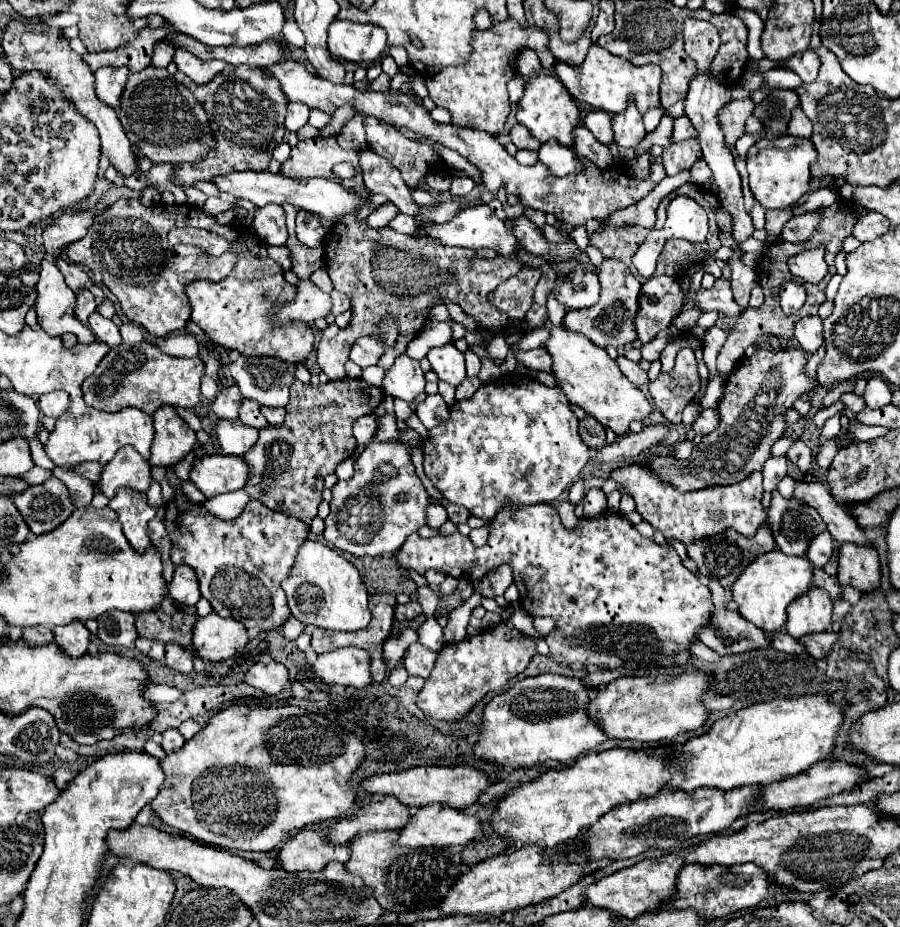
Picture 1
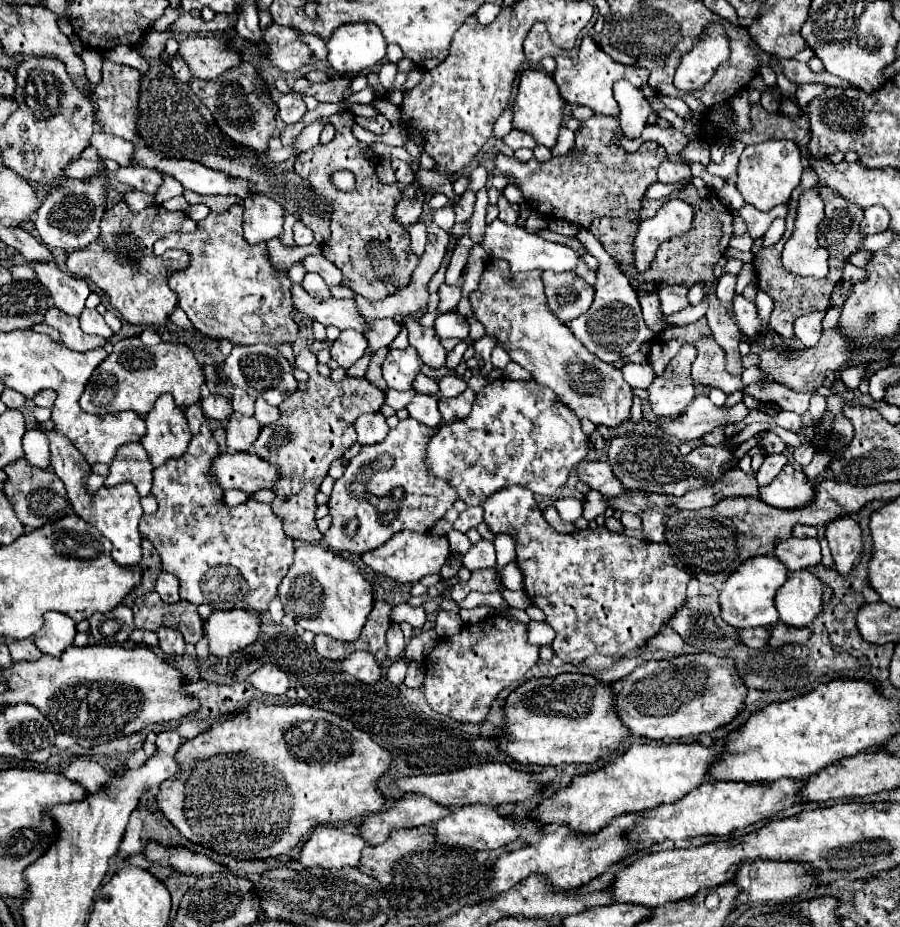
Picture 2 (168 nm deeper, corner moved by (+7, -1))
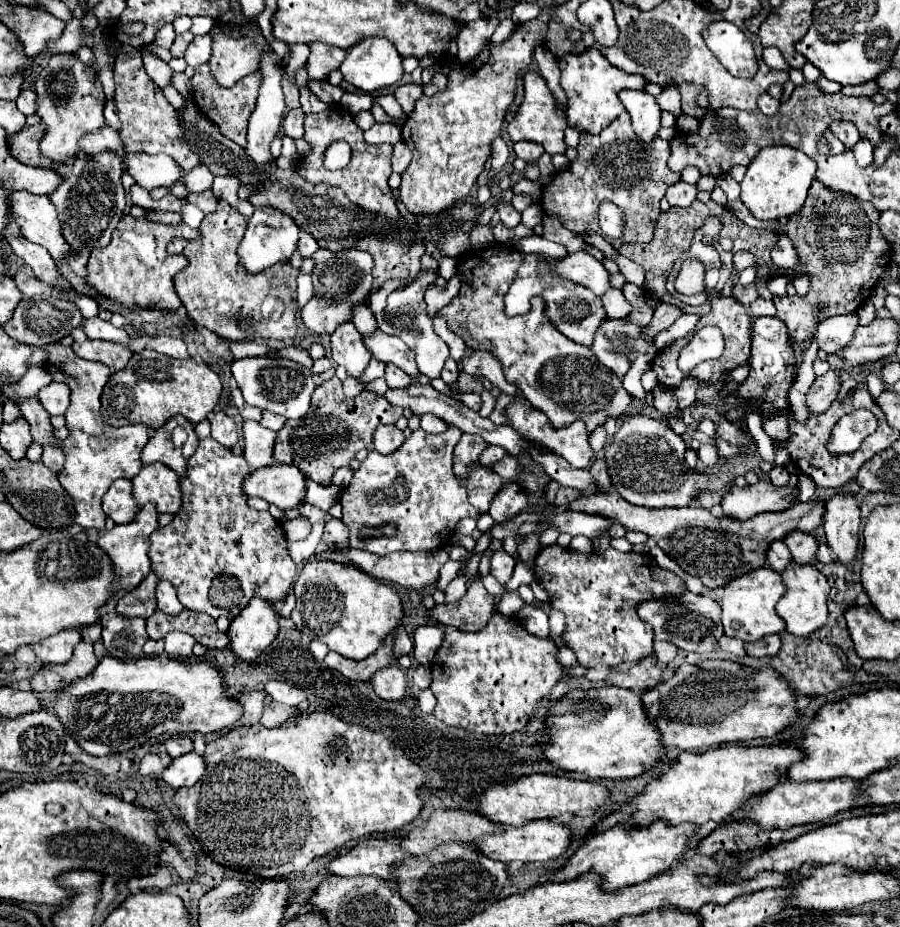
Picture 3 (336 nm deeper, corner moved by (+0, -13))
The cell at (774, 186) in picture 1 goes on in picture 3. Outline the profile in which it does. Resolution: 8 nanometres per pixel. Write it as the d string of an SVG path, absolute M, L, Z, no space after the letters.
M765 147L751 165L741 181L741 201L757 219L787 219L803 207L811 181L815 177L817 163L803 151L793 147Z

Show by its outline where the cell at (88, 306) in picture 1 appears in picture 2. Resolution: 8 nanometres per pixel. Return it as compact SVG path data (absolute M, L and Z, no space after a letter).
M30 263L36 271L40 283L50 291L54 305L66 315L80 315L84 309L84 301L90 295L88 283L70 273L58 269L56 263Z

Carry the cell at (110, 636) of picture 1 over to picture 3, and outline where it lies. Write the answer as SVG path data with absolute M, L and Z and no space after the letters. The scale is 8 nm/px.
M111 613L103 619L103 643L115 659L139 659L143 657L143 645L149 635L145 631L145 619L131 619Z

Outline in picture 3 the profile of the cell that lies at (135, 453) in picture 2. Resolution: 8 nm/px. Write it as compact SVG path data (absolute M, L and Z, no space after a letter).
M145 465L133 481L135 501L139 505L155 503L159 513L179 513L183 503L183 493L179 487L179 477L165 465Z

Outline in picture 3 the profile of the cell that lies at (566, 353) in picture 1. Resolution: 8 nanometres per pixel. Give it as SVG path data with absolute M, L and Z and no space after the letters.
M493 243L485 249L469 249L467 253L459 255L457 257L457 273L461 277L461 293L451 301L451 305L443 307L439 311L439 315L445 317L449 331L463 337L465 343L471 345L471 349L485 349L485 351L491 351L493 355L497 355L499 361L503 363L507 381L511 385L515 385L535 409L541 409L555 427L567 427L567 425L571 425L571 421L583 419L589 433L593 433L593 429L597 425L603 425L607 417L619 419L621 415L625 415L625 409L631 403L631 395L623 389L621 379L615 377L615 373L611 373L609 369L603 369L603 365L599 365L599 361L591 353L591 349L583 349L583 345L575 345L575 341L563 337L551 325L551 321L547 321L547 317L543 317L543 299L541 297L531 299L529 313L517 315L517 317L505 315L505 303L503 303L505 283L511 283L511 273L517 273L521 261L523 261L523 255L515 247L503 245L503 243Z

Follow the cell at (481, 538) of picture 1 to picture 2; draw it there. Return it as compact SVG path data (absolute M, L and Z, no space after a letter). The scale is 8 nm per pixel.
M480 539L480 541L474 543L474 545L470 547L470 551L462 557L462 563L464 563L464 567L468 567L470 571L494 567L494 565L496 565L494 543L488 541L488 539Z

